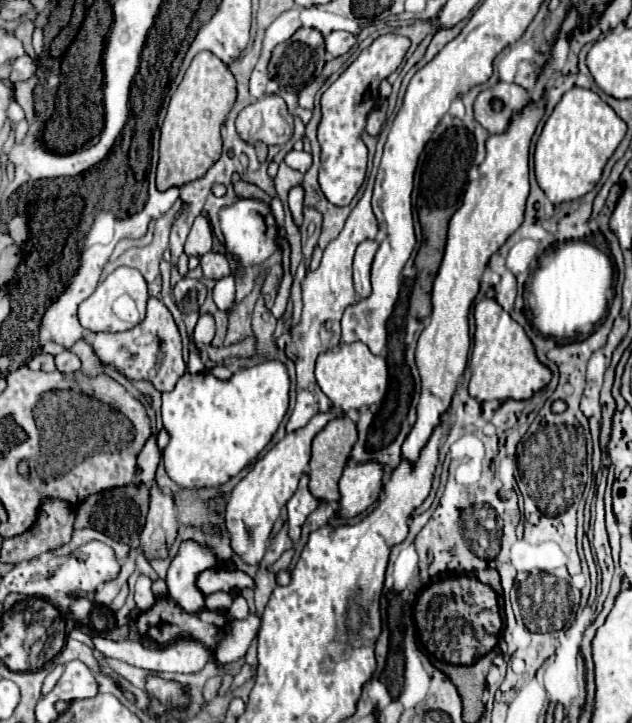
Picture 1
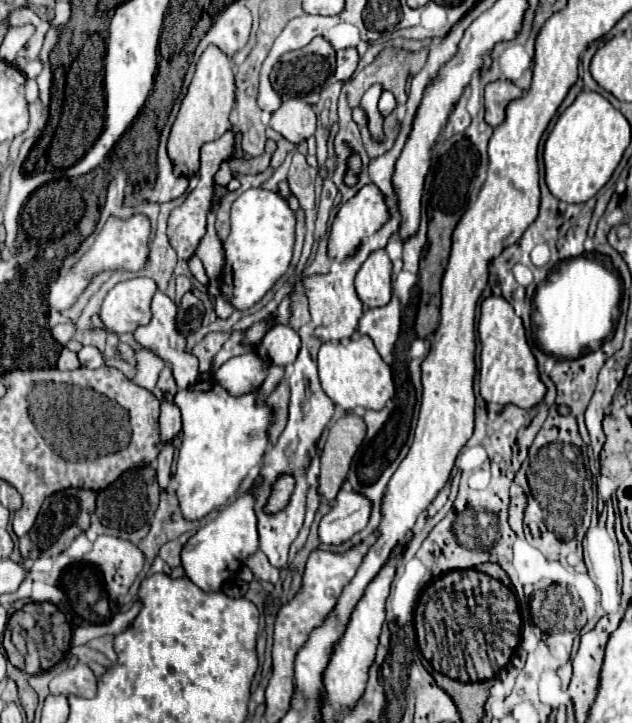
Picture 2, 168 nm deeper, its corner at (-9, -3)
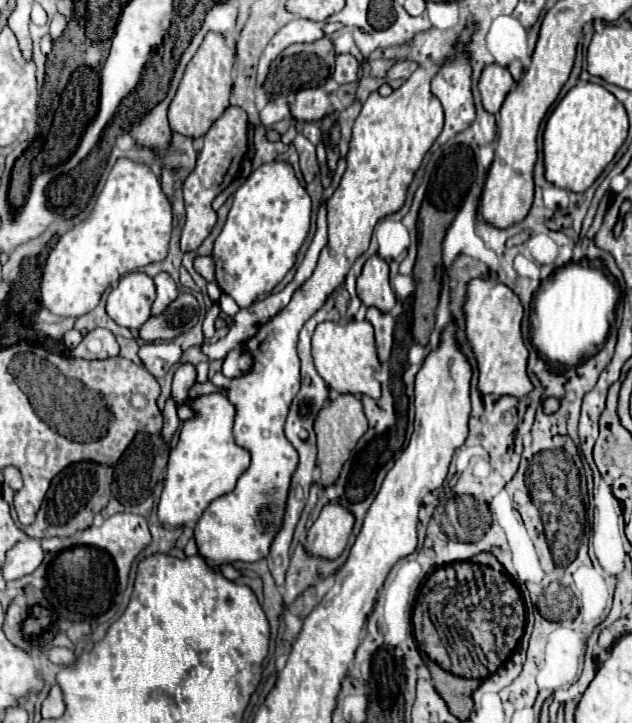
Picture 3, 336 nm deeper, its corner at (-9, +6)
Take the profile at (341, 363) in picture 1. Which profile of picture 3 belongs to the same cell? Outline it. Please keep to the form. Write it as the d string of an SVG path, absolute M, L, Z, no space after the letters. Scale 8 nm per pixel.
M369 321L321 323L313 333L313 361L323 381L337 393L351 393L355 397L369 395L373 399L381 397L381 383L377 379L381 361L377 357L373 327Z

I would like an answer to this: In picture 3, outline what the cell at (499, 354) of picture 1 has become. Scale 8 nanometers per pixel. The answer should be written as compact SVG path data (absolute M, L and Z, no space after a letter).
M473 279L467 289L467 337L473 347L479 367L479 391L495 395L513 395L517 399L533 391L533 383L527 375L529 351L523 343L521 319L523 307L519 297L503 283Z

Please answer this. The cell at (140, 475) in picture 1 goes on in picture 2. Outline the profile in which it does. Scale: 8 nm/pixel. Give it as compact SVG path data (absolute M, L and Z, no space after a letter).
M163 402L161 404L159 424L161 424L163 442L171 440L173 436L179 434L179 430L181 430L181 414L179 414L179 408L173 402Z

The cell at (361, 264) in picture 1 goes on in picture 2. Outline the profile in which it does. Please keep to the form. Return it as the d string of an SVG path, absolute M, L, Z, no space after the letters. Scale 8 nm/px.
M385 250L369 254L355 278L357 294L365 308L385 306L391 300L391 260Z

